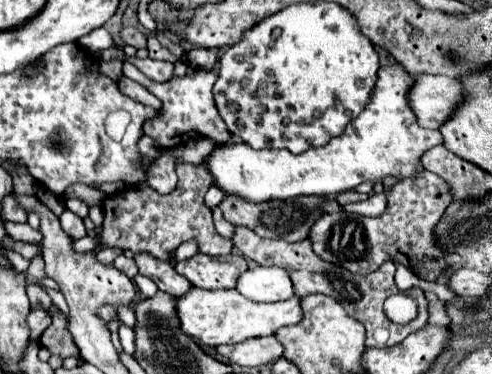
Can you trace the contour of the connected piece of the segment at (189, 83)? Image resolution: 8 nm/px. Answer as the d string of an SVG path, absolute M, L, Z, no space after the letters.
M133 64L123 66L123 74L135 82L139 82L143 88L147 88L153 96L157 96L163 102L163 108L159 112L159 116L155 116L153 120L149 120L145 124L145 134L151 136L155 142L159 142L161 148L175 148L179 144L185 144L191 138L211 138L217 144L227 144L233 134L229 132L227 124L223 122L223 118L217 112L215 106L215 98L213 98L213 84L217 80L217 70L195 70L191 76L183 76L177 78L173 76L169 82L159 84L149 80L143 72L139 72Z

